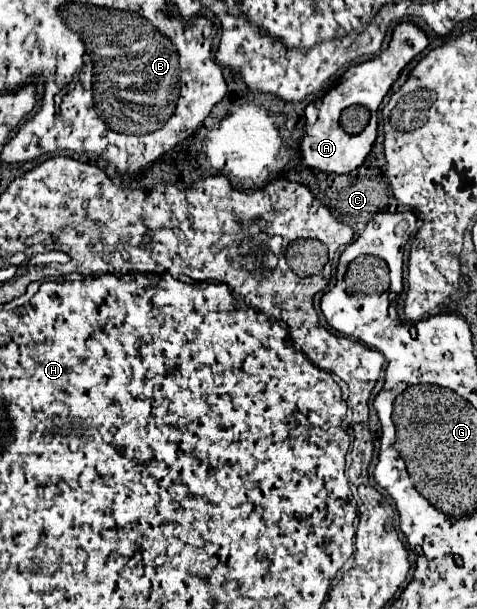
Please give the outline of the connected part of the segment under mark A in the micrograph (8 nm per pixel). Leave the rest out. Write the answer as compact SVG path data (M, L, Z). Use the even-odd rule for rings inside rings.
M401 22L395 30L393 30L393 40L389 42L389 48L375 56L373 60L367 60L363 64L355 64L351 66L339 80L339 84L331 90L327 90L325 94L317 96L307 108L305 108L305 116L307 116L307 126L305 126L305 138L301 140L301 154L303 154L303 162L309 168L321 170L321 172L335 172L335 174L345 174L345 172L353 172L355 168L359 168L365 160L365 156L371 152L373 142L377 140L377 110L385 98L385 94L391 90L391 86L395 84L395 80L399 78L401 70L415 58L419 56L425 48L429 46L429 38L427 34L415 26L413 22ZM353 104L363 104L371 110L373 118L367 124L367 128L361 134L347 134L341 124L341 112L347 106Z

